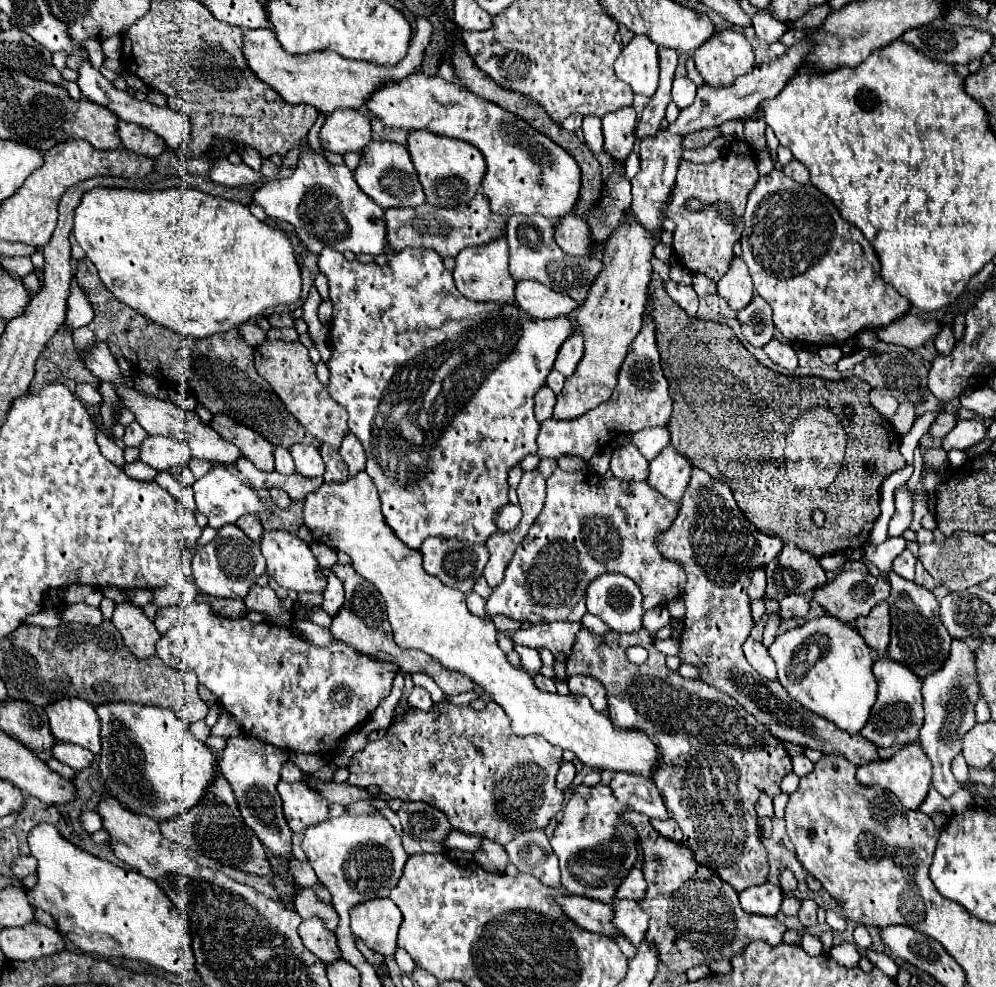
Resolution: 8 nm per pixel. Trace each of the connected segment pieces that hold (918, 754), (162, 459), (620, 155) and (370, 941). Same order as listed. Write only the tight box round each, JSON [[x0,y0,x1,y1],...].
[[857,744,932,810],[141,436,191,472],[603,108,635,162],[351,898,401,958]]

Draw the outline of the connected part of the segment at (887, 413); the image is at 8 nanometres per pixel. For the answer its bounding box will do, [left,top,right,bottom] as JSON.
[869,388,899,420]

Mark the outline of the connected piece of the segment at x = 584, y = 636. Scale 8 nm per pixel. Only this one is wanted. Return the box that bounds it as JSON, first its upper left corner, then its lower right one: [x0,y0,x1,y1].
[567,628,791,892]

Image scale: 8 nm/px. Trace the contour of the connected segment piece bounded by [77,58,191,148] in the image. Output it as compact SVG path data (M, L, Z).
M83 58L83 62L77 66L77 74L79 74L77 86L81 88L83 96L85 96L87 100L91 100L91 102L95 102L95 104L99 104L99 106L105 106L105 108L109 108L111 112L115 112L115 116L117 116L119 120L133 122L133 124L139 124L139 126L143 126L143 128L155 132L157 136L161 136L161 138L165 140L165 144L167 144L169 148L179 148L179 146L183 146L183 144L189 140L189 136L191 136L191 126L189 126L189 120L187 120L181 112L171 110L171 108L153 106L153 104L149 104L147 100L139 102L139 100L135 100L129 92L117 90L117 88L113 86L113 82L109 82L97 68L93 68L87 58Z

